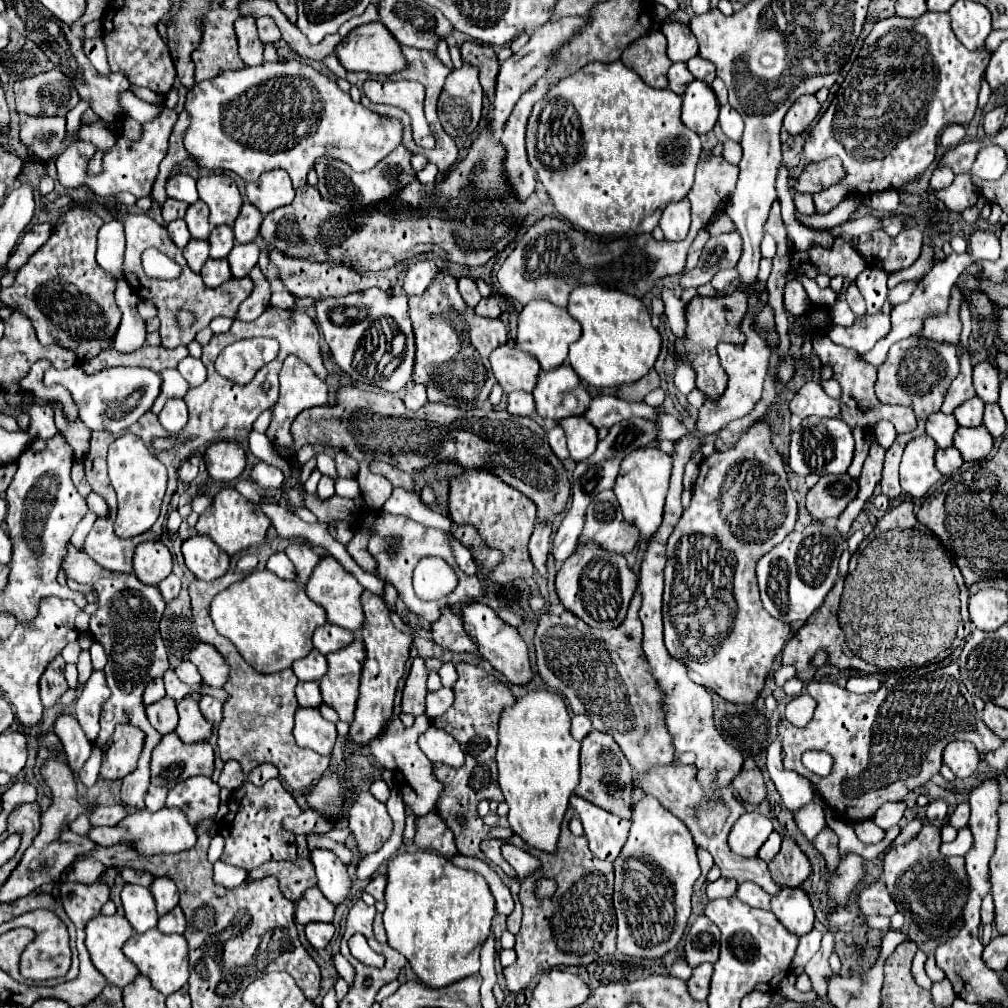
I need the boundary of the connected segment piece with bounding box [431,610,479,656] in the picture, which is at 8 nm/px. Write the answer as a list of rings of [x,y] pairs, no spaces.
[[[443,610],[443,618],[439,622],[433,622],[431,628],[433,628],[433,640],[441,648],[447,648],[457,654],[479,656],[477,646],[471,642],[471,638],[463,630],[463,620],[457,614],[453,614],[451,610]]]

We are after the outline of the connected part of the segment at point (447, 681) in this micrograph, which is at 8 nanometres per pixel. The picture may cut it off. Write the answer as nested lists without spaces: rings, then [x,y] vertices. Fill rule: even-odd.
[[[447,662],[447,664],[443,664],[443,666],[441,666],[439,676],[441,676],[443,686],[449,686],[449,688],[457,682],[457,670],[455,670],[455,666],[453,666],[451,662]]]

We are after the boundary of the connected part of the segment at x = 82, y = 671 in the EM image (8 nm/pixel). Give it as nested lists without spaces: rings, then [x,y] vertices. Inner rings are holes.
[[[81,652],[79,656],[79,662],[77,662],[77,668],[79,668],[79,684],[83,686],[85,680],[91,676],[93,672],[93,666],[91,666],[91,658],[89,658],[89,652]]]

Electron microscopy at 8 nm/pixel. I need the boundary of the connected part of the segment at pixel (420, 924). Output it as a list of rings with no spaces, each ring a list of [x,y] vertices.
[[[405,852],[395,856],[393,860],[389,860],[387,878],[387,910],[383,912],[387,942],[407,958],[411,970],[419,976],[419,980],[429,988],[443,988],[479,972],[479,950],[487,940],[491,920],[495,916],[495,900],[487,882],[483,882],[479,874],[451,866],[447,858],[429,852]]]

